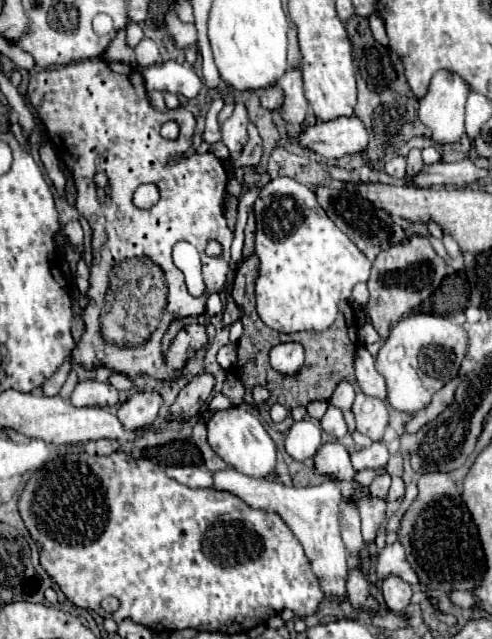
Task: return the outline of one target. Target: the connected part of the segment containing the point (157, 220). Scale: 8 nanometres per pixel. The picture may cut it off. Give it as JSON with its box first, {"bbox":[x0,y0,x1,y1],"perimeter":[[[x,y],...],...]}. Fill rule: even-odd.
{"bbox":[27,59,233,379],"perimeter":[[[83,59],[77,63],[69,63],[69,65],[61,65],[55,69],[47,69],[41,71],[37,75],[31,77],[29,81],[29,89],[27,89],[29,101],[35,107],[39,119],[45,125],[47,137],[51,141],[51,145],[55,147],[59,159],[71,169],[73,179],[75,179],[75,187],[77,187],[77,211],[89,221],[91,229],[93,229],[93,267],[91,267],[91,289],[87,291],[89,297],[89,305],[85,307],[85,333],[81,337],[81,341],[77,343],[77,351],[73,349],[73,363],[77,365],[87,365],[87,367],[97,367],[97,365],[105,365],[111,367],[119,373],[125,373],[129,377],[135,375],[151,375],[157,379],[173,379],[177,375],[177,371],[167,371],[163,367],[163,351],[161,351],[161,337],[167,331],[167,325],[171,323],[173,317],[195,317],[201,315],[205,311],[205,301],[213,291],[221,291],[227,279],[227,269],[229,269],[229,247],[233,241],[233,233],[227,227],[225,221],[225,213],[223,213],[223,197],[225,197],[225,187],[227,187],[227,171],[221,163],[221,159],[217,159],[215,155],[189,155],[177,163],[171,163],[173,157],[177,155],[185,155],[191,145],[193,145],[193,131],[195,131],[195,117],[193,113],[189,113],[183,107],[177,109],[169,109],[165,113],[153,109],[147,91],[145,91],[145,81],[143,75],[125,63],[115,63],[115,61],[107,61],[107,59]],[[165,121],[177,121],[181,125],[181,133],[179,133],[179,141],[165,141],[159,135],[159,129]],[[103,171],[107,175],[109,181],[109,195],[107,199],[101,199],[97,193],[97,185],[95,185],[95,175]],[[143,183],[155,183],[159,187],[161,199],[151,207],[151,209],[139,209],[133,205],[133,193],[139,185]],[[215,239],[221,243],[223,253],[219,257],[209,257],[205,255],[205,247],[207,243]],[[179,241],[187,241],[191,245],[197,247],[197,251],[201,253],[201,263],[203,263],[203,281],[205,281],[205,295],[201,297],[193,297],[189,295],[187,287],[185,287],[185,279],[183,273],[173,265],[171,259],[171,251],[173,245]],[[133,257],[147,257],[151,259],[157,267],[163,269],[165,273],[165,283],[167,283],[167,305],[165,305],[165,317],[161,319],[159,327],[155,333],[151,333],[151,337],[135,347],[119,347],[109,343],[107,339],[103,339],[101,335],[101,327],[99,327],[99,319],[103,315],[103,307],[105,307],[105,299],[107,299],[107,291],[109,291],[109,271],[113,269],[113,265],[123,263],[127,259]]]}

